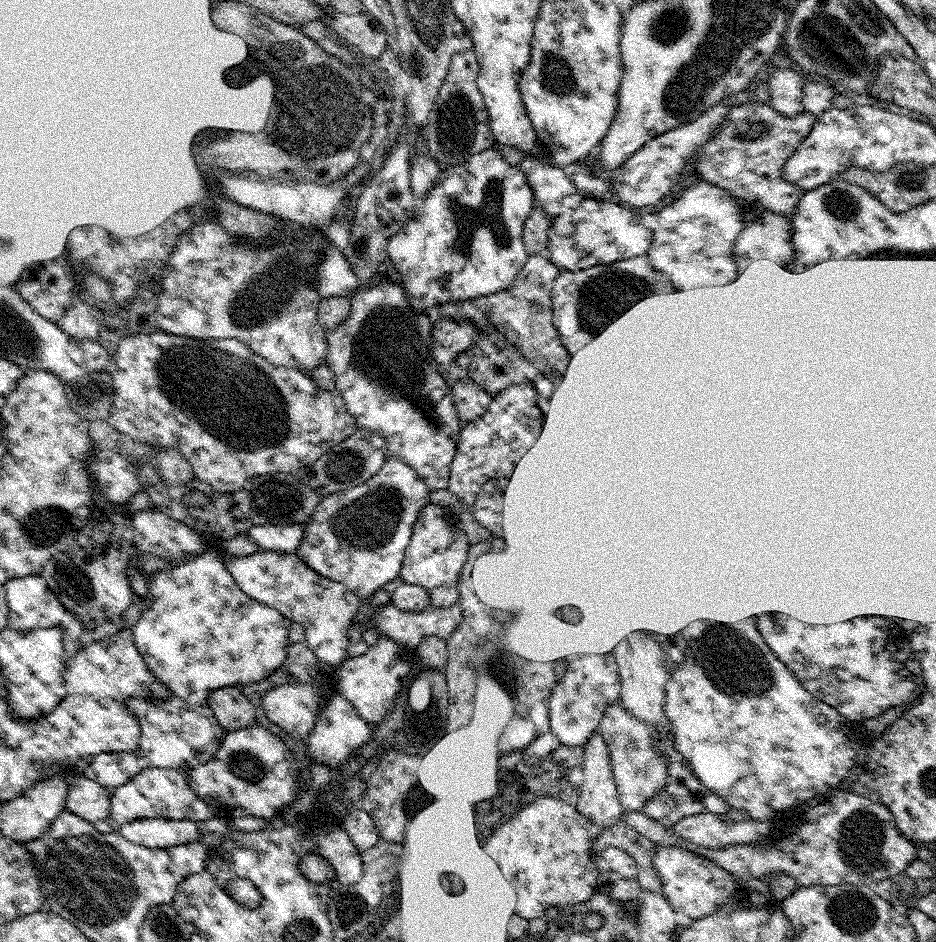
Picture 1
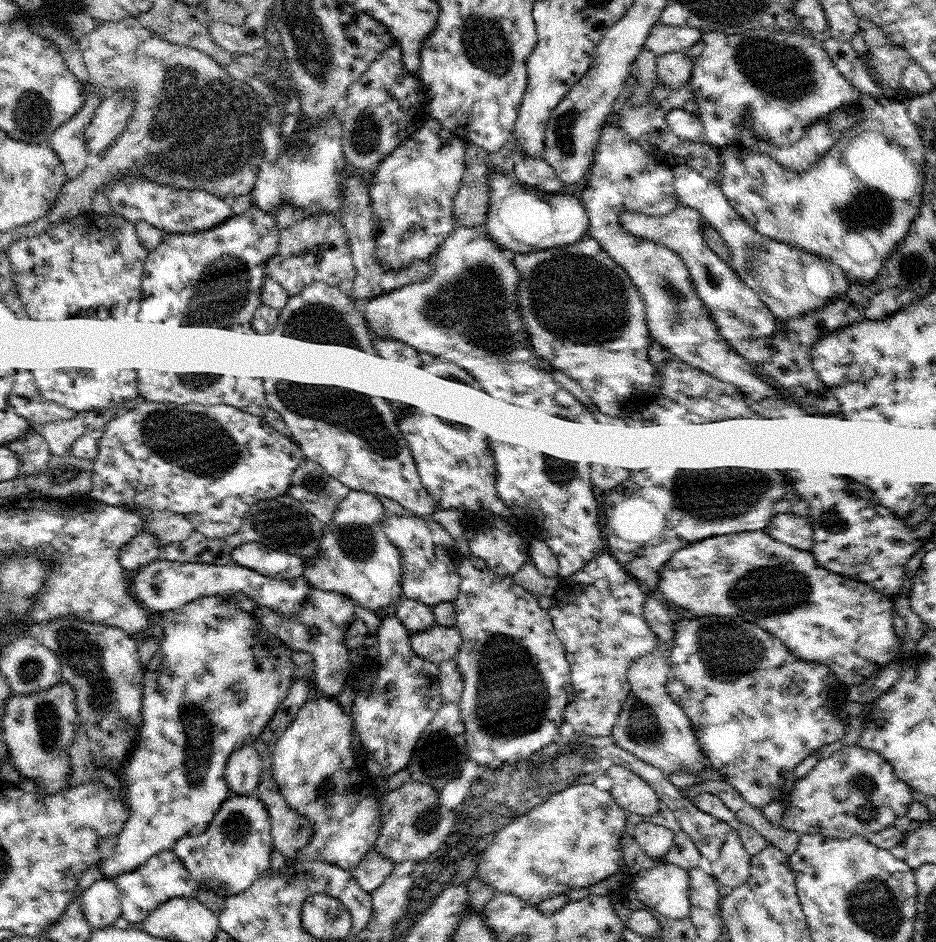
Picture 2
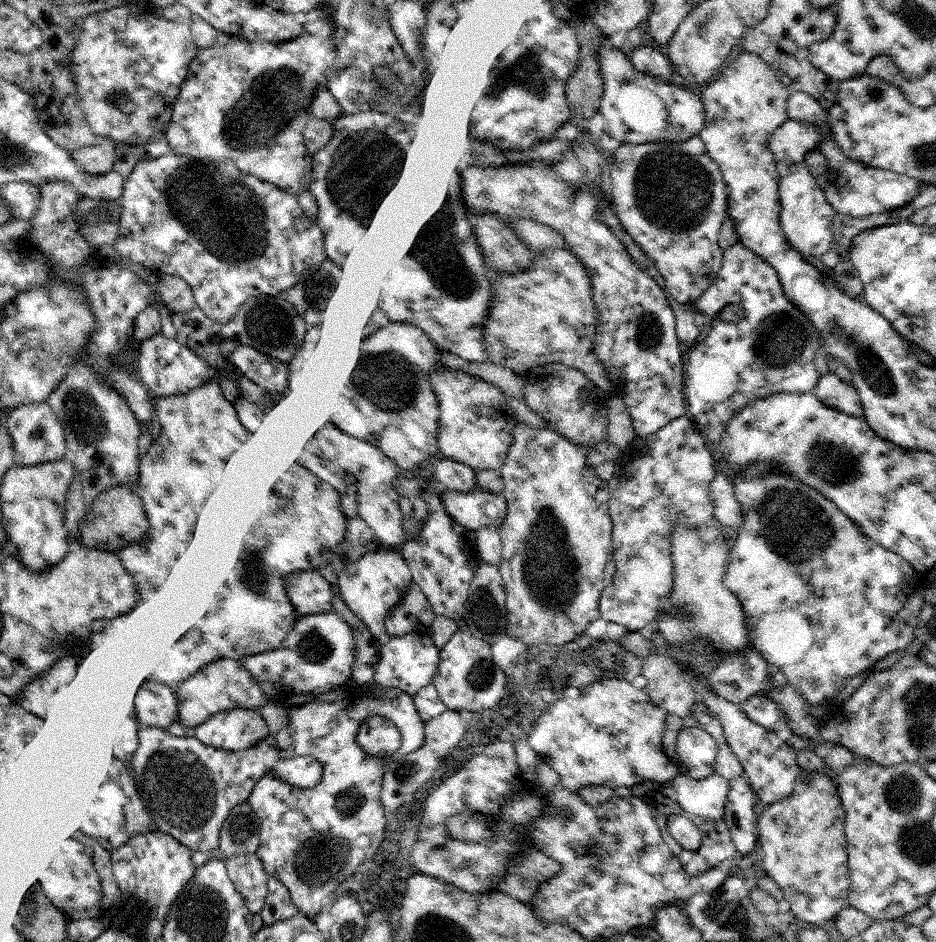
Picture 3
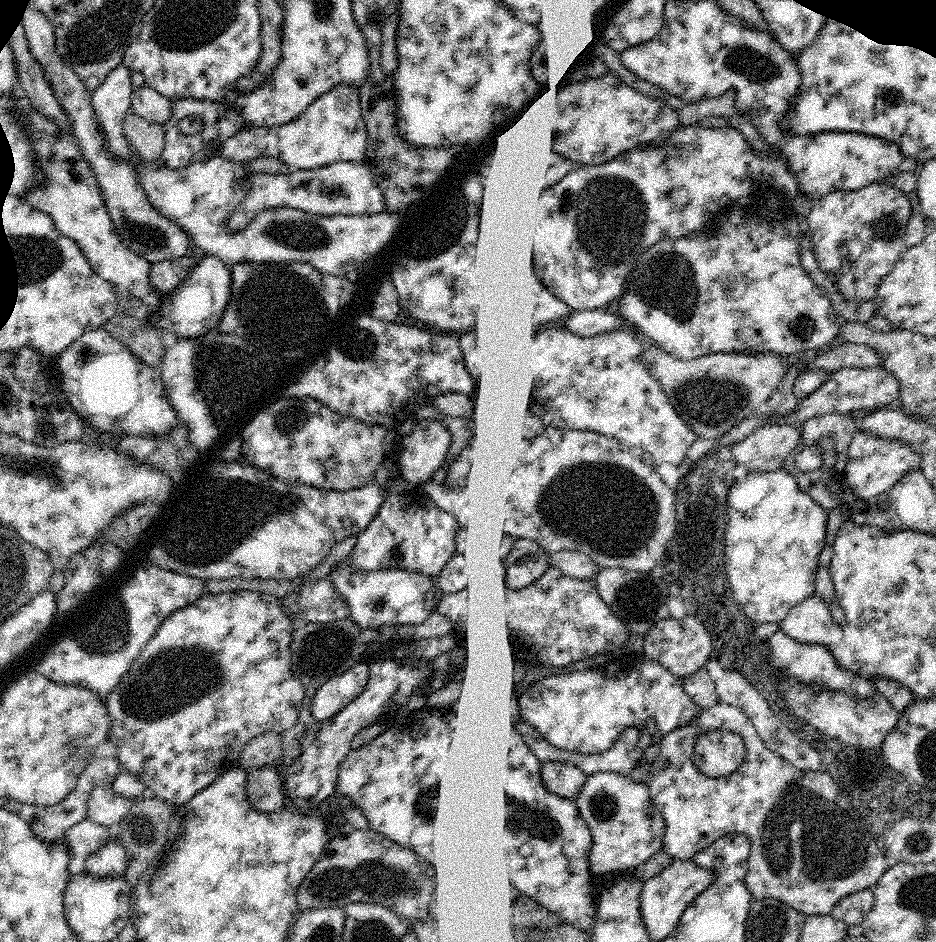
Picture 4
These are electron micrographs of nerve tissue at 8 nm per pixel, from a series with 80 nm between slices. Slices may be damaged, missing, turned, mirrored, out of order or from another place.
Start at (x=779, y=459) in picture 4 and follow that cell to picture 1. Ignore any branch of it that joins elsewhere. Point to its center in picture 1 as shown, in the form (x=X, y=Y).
(x=598, y=799)

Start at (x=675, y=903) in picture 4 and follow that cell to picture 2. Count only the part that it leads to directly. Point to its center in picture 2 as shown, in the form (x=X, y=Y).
(x=186, y=921)

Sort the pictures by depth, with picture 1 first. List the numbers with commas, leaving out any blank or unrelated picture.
1, 3, 2, 4

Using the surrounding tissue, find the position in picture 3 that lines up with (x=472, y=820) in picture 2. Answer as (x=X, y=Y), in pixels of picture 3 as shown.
(x=513, y=686)

